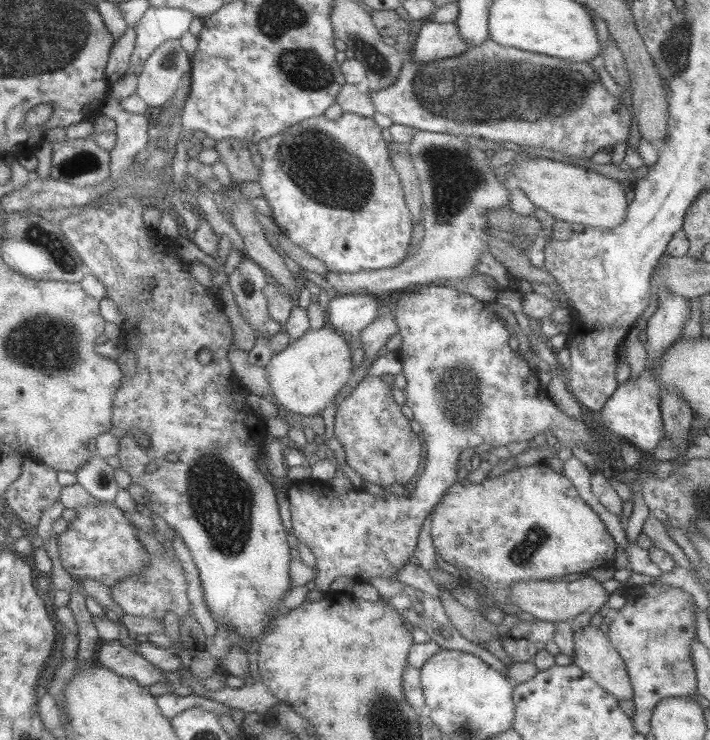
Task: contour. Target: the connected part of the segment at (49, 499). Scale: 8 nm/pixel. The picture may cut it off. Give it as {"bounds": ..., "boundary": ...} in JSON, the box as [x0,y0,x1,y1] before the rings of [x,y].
{"bounds":[4,459,61,527],"boundary":[[[25,459],[23,473],[4,495],[19,523],[36,527],[45,510],[60,501],[61,484],[57,472],[40,460]]]}

